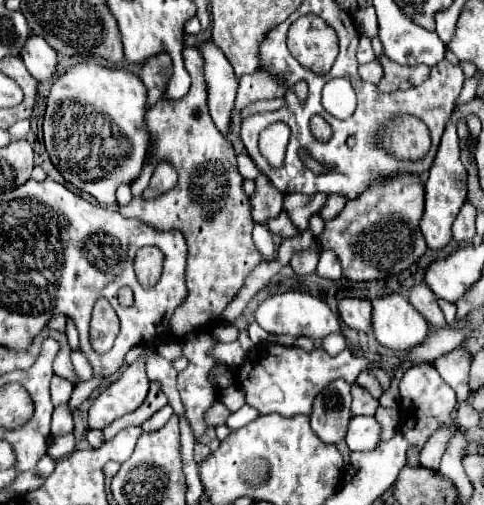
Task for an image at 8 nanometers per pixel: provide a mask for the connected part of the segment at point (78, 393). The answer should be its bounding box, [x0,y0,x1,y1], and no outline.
[67,376,105,410]

